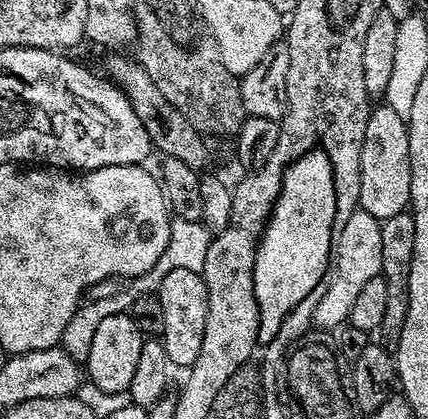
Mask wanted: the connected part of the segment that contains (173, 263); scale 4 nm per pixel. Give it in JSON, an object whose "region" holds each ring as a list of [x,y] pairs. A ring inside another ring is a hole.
{"region":[[[174,218],[171,222],[171,237],[167,249],[163,249],[163,257],[159,257],[159,261],[155,261],[155,265],[151,269],[147,269],[147,273],[128,280],[128,286],[118,296],[103,300],[89,299],[82,302],[71,317],[71,321],[67,321],[67,329],[63,333],[60,346],[64,347],[65,352],[72,359],[85,360],[91,353],[91,341],[95,337],[95,328],[99,325],[99,321],[103,321],[103,317],[120,315],[133,300],[139,298],[143,293],[156,292],[157,286],[163,281],[163,277],[167,277],[167,273],[171,273],[171,269],[191,269],[192,271],[204,272],[207,249],[211,249],[213,236],[214,232],[208,231],[202,222],[196,223],[195,221]]]}

